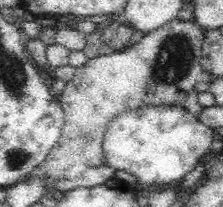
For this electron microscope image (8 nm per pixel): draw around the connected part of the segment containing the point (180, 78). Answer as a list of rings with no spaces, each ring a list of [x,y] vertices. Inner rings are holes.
[[[177,18],[159,26],[156,30],[146,33],[140,41],[123,50],[116,50],[112,54],[97,56],[88,59],[81,67],[76,68],[74,78],[66,83],[59,97],[59,104],[63,108],[65,121],[60,138],[50,150],[48,156],[32,173],[28,174],[26,181],[32,179],[46,179],[46,191],[54,191],[53,184],[57,179],[63,179],[64,170],[73,164],[85,163],[87,168],[103,165],[102,141],[107,124],[122,111],[138,107],[178,107],[182,106],[188,92],[198,82],[198,76],[203,72],[201,60],[203,59],[203,42],[206,32],[200,25]]]

